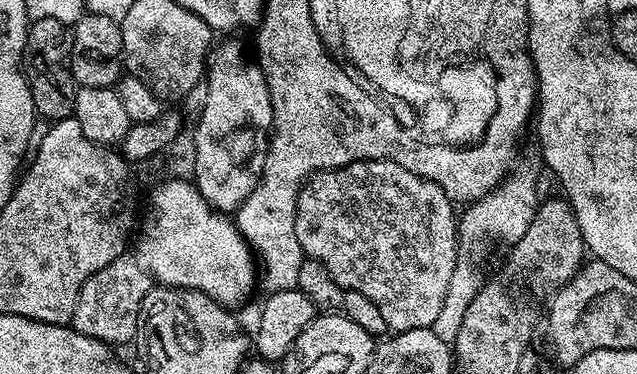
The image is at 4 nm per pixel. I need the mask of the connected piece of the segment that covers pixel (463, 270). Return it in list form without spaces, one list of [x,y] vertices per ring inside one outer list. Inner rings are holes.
[[[513,169],[504,178],[503,183],[496,187],[475,203],[467,204],[459,216],[459,251],[457,253],[456,268],[451,274],[450,285],[447,286],[446,299],[439,310],[438,317],[432,325],[432,331],[449,345],[455,344],[458,337],[458,329],[462,325],[462,317],[466,314],[466,308],[470,301],[484,286],[486,274],[480,268],[480,259],[476,254],[480,251],[480,242],[483,239],[508,239],[515,241],[530,229],[530,221],[534,221],[534,213],[538,206],[536,199],[536,175],[532,171],[519,171]]]

